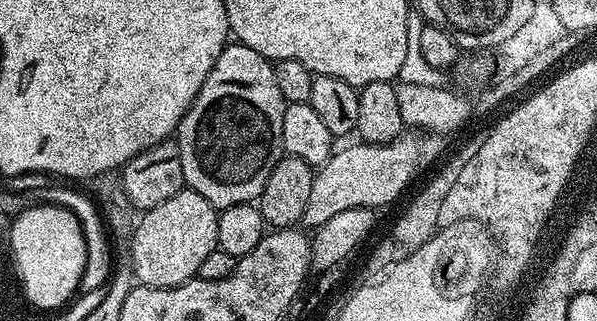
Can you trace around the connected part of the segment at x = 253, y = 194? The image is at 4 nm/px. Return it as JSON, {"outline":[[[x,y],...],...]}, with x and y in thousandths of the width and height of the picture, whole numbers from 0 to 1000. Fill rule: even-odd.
{"outline":[[[400,128],[377,146],[365,190],[358,190],[358,215],[352,215],[332,302],[291,411],[295,449],[305,477],[310,573],[345,614],[352,642],[363,651],[434,623],[446,551],[452,551],[459,514],[472,489],[469,442],[477,330],[472,277],[466,277],[462,212],[451,187]]]}

